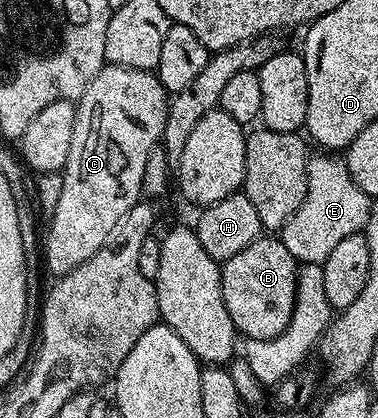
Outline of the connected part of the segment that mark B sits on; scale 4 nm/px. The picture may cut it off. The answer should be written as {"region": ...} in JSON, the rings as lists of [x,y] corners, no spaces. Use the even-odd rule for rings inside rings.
{"region":[[[262,235],[239,255],[221,265],[221,290],[227,315],[242,338],[275,339],[291,321],[297,298],[297,271],[299,262],[287,251],[277,235]]]}

